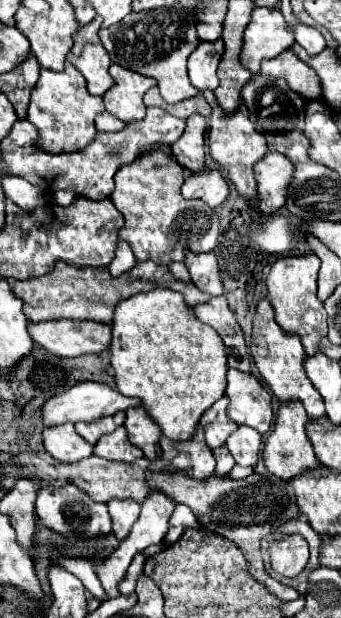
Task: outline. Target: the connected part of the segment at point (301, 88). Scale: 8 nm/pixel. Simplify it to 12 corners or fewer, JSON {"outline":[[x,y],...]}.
{"outline":[[289,48],[265,60],[261,72],[281,76],[305,100],[321,100],[317,72]]}

